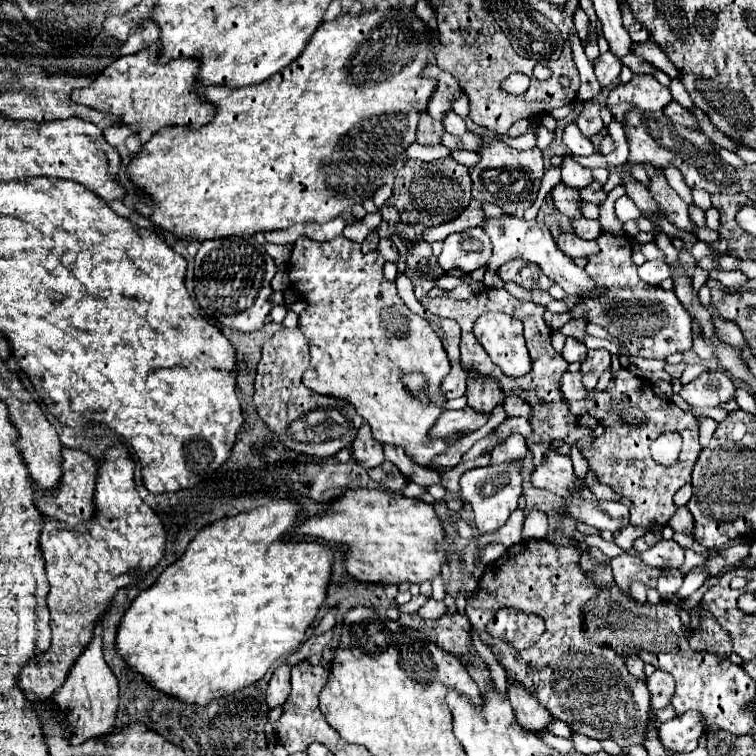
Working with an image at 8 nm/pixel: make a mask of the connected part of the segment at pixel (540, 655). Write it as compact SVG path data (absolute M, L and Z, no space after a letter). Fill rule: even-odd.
M524 539L512 545L498 561L486 567L478 583L480 587L478 597L468 599L468 605L464 609L466 617L470 619L474 631L480 635L480 641L486 643L488 647L494 647L496 653L500 655L500 663L506 669L508 681L532 693L538 699L538 703L550 711L552 717L564 721L572 731L598 741L610 739L616 741L620 747L644 745L646 743L644 727L650 727L652 721L656 719L656 711L652 711L648 687L644 681L628 673L624 657L612 651L612 647L586 641L582 609L586 605L586 585L592 585L592 581L580 571L578 557L580 551L574 545L554 545L548 539L540 539L540 541ZM504 607L520 609L522 613L534 613L544 619L546 631L536 645L524 651L516 651L514 647L506 645L504 639L494 639L486 633L486 623Z

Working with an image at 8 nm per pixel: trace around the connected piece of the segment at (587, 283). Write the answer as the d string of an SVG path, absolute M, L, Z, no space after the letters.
M524 217L486 219L484 231L488 233L488 237L490 237L490 241L492 241L492 249L494 249L492 259L486 264L487 268L484 279L486 279L488 275L492 275L492 273L495 275L496 270L502 263L520 257L520 259L524 259L524 261L532 261L532 263L536 261L536 263L540 265L540 269L542 269L554 283L558 283L568 295L572 295L572 297L580 297L580 299L584 299L584 297L596 297L596 299L600 299L600 297L604 295L604 289L602 289L600 285L596 285L596 281L592 281L592 277L588 277L588 273L586 273L584 269L580 269L570 257L566 257L566 255L558 249L558 245L556 245L556 241L554 241L554 237L552 237L552 233L550 233L550 229L548 229L546 223L526 221Z

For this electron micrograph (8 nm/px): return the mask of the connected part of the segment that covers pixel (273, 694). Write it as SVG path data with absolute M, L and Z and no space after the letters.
M282 663L270 683L268 683L268 691L266 691L266 699L268 699L268 705L270 707L278 707L278 705L284 705L284 701L288 699L288 693L290 693L290 669L294 665L290 663Z

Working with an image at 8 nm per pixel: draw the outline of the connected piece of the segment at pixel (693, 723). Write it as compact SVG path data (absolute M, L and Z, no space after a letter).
M688 711L684 715L666 721L658 729L658 737L668 751L694 751L698 747L700 735L706 733L708 727L700 721L700 713Z

